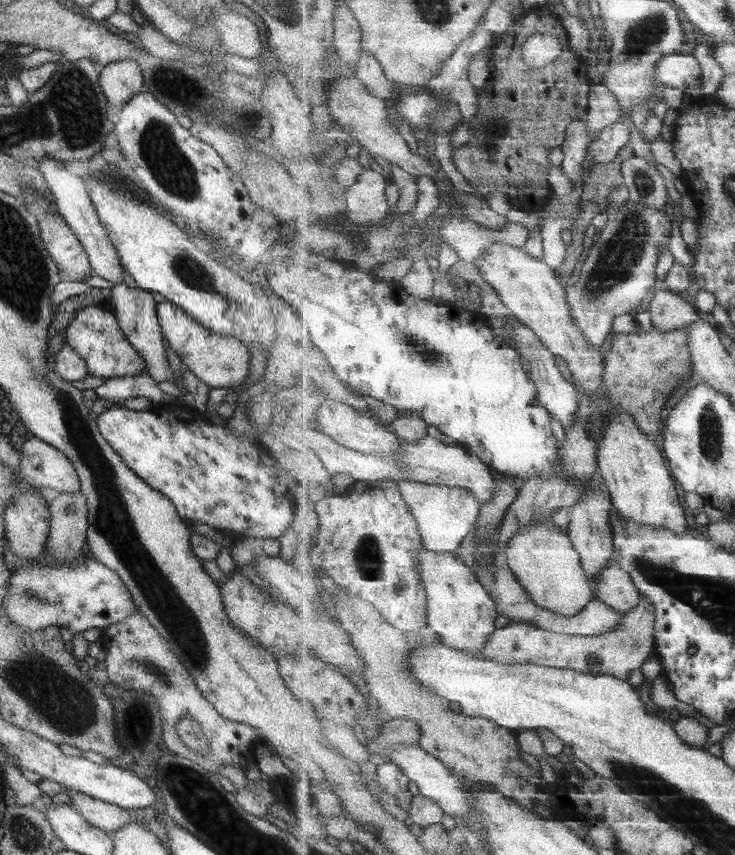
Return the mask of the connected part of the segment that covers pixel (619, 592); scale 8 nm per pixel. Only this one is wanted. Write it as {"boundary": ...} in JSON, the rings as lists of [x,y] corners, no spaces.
{"boundary":[[[612,558],[608,568],[604,568],[596,578],[595,596],[626,615],[640,604],[642,594],[631,575]]]}

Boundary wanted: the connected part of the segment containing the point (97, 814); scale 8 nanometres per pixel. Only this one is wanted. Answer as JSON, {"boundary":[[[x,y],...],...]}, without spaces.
{"boundary":[[[62,788],[60,796],[72,806],[81,818],[84,818],[90,826],[103,830],[107,834],[117,832],[121,826],[129,824],[133,820],[131,811],[119,808],[108,802],[88,797],[82,792]]]}

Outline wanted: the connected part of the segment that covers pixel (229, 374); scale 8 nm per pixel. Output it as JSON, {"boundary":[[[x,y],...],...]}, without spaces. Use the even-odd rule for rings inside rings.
{"boundary":[[[165,298],[156,304],[155,310],[162,337],[167,340],[169,348],[179,357],[182,368],[189,370],[197,380],[201,380],[209,388],[227,388],[239,385],[246,378],[250,354],[240,340],[232,336],[220,336],[208,332]]]}

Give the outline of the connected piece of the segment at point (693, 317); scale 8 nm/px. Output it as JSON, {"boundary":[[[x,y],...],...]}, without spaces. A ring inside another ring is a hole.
{"boundary":[[[657,290],[647,310],[654,326],[664,331],[685,329],[700,320],[696,308],[687,299],[669,290]]]}

